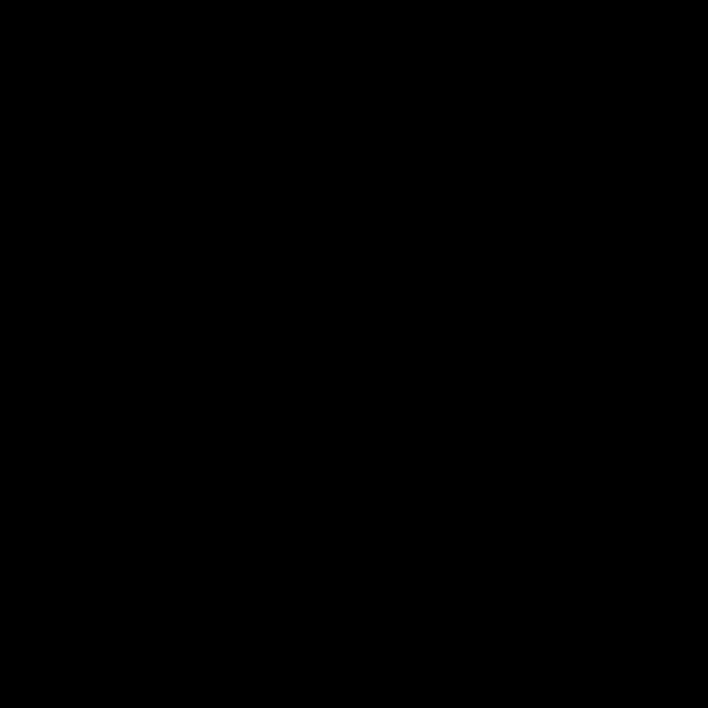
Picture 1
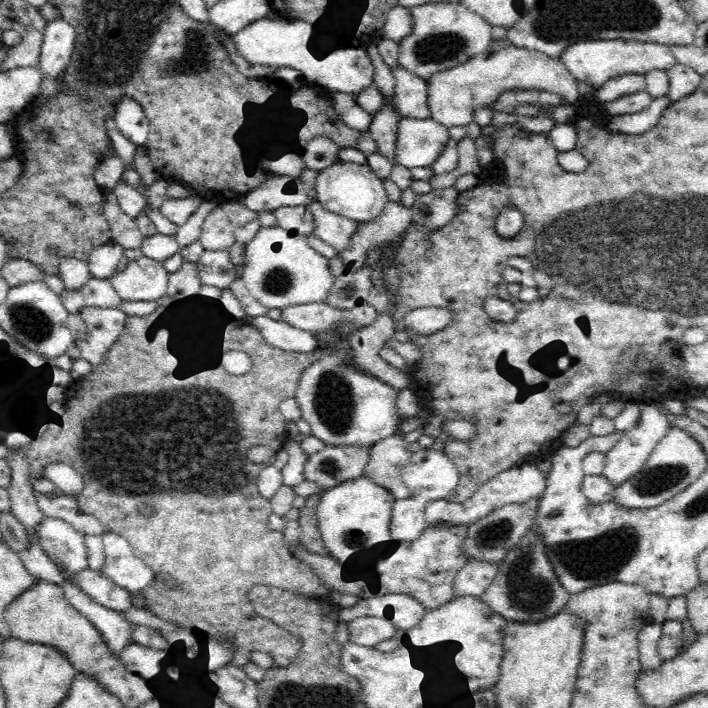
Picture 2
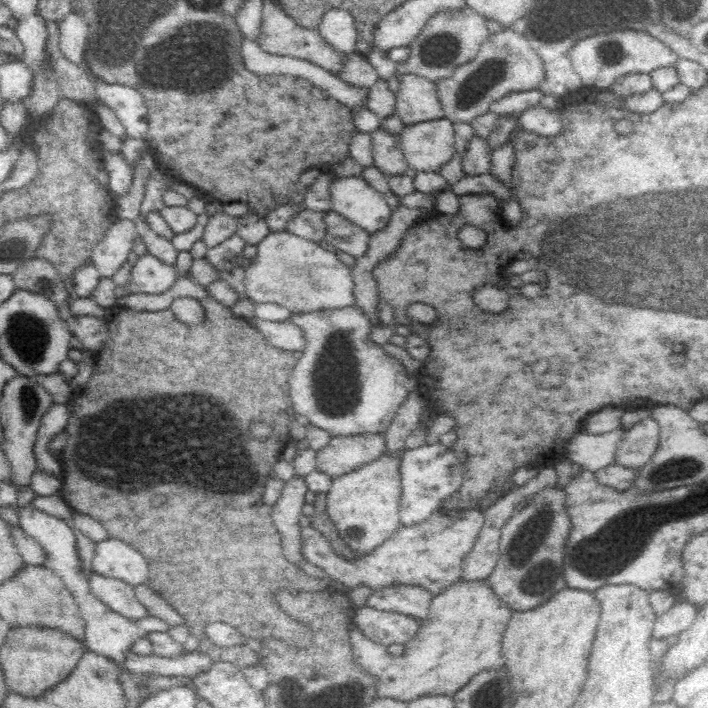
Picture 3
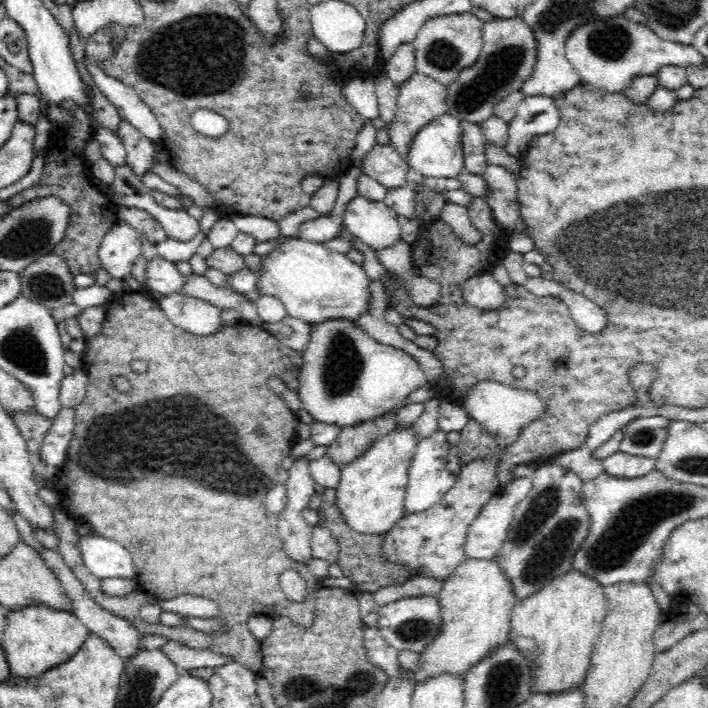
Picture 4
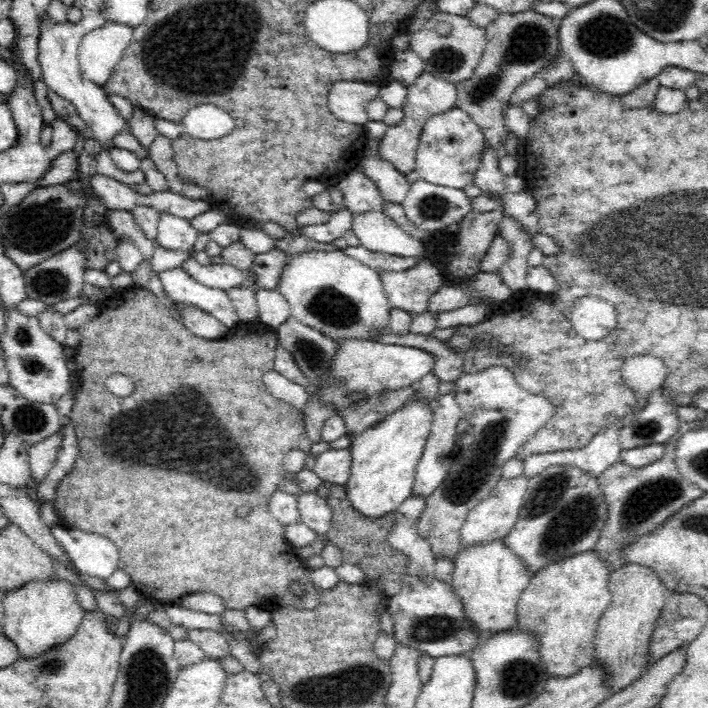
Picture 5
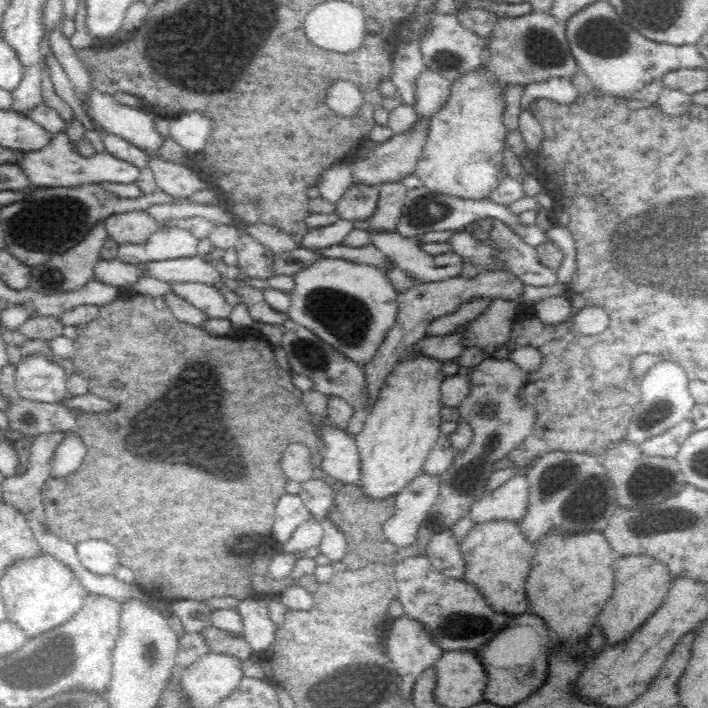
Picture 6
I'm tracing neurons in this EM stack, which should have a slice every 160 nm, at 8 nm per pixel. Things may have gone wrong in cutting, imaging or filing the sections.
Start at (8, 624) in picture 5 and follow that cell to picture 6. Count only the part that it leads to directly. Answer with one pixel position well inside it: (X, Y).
(39, 593)

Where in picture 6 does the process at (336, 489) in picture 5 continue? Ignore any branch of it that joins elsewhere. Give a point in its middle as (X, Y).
(361, 519)

